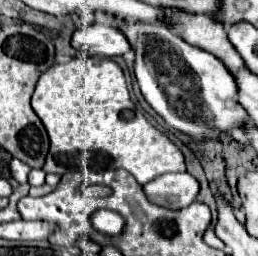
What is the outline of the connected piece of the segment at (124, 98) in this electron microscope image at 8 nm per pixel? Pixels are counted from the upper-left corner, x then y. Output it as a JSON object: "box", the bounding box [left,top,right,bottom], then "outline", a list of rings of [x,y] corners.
{"box":[31,56,185,184],"outline":[[[87,56],[53,64],[37,80],[31,106],[51,138],[43,166],[45,172],[65,174],[69,170],[101,172],[123,168],[131,172],[139,184],[147,184],[167,172],[185,172],[181,150],[153,128],[143,114],[135,112],[125,74],[111,58]]]}

